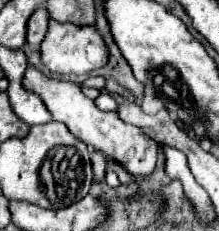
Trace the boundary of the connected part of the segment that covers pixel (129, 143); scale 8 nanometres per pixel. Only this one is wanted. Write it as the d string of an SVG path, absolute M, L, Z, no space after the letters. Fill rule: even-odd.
M28 65L28 71L24 75L22 85L28 91L34 91L36 95L40 95L40 99L44 101L44 105L52 113L54 121L66 123L78 141L90 145L106 161L114 161L114 163L122 165L130 175L150 175L154 171L156 159L158 159L158 145L154 145L154 141L148 135L144 135L144 131L140 127L128 125L122 119L118 119L118 113L100 111L94 105L94 101L88 99L80 91L80 85L64 81L64 79L50 79L30 65Z

